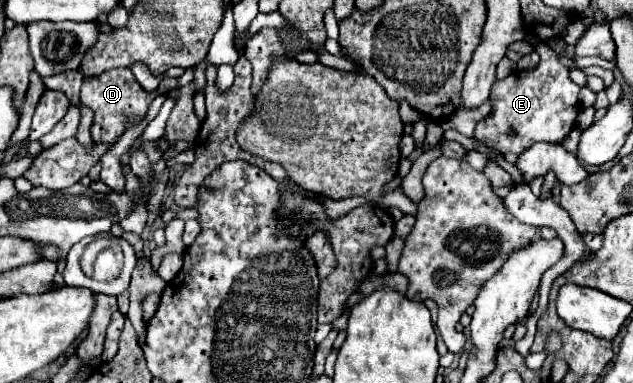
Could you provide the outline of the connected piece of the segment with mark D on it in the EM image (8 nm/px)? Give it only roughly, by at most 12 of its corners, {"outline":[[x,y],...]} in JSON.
{"outline":[[128,68],[82,84],[92,140],[118,142],[170,88],[144,90]]}

